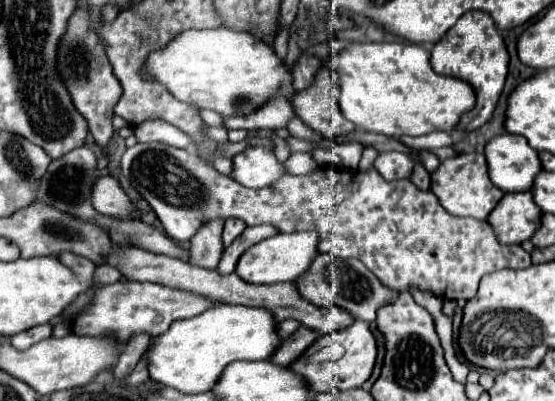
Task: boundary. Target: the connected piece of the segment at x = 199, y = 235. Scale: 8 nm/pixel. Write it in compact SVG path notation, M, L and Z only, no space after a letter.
M212 218L202 224L202 228L190 240L190 262L202 268L216 268L224 244L222 244L224 218Z

